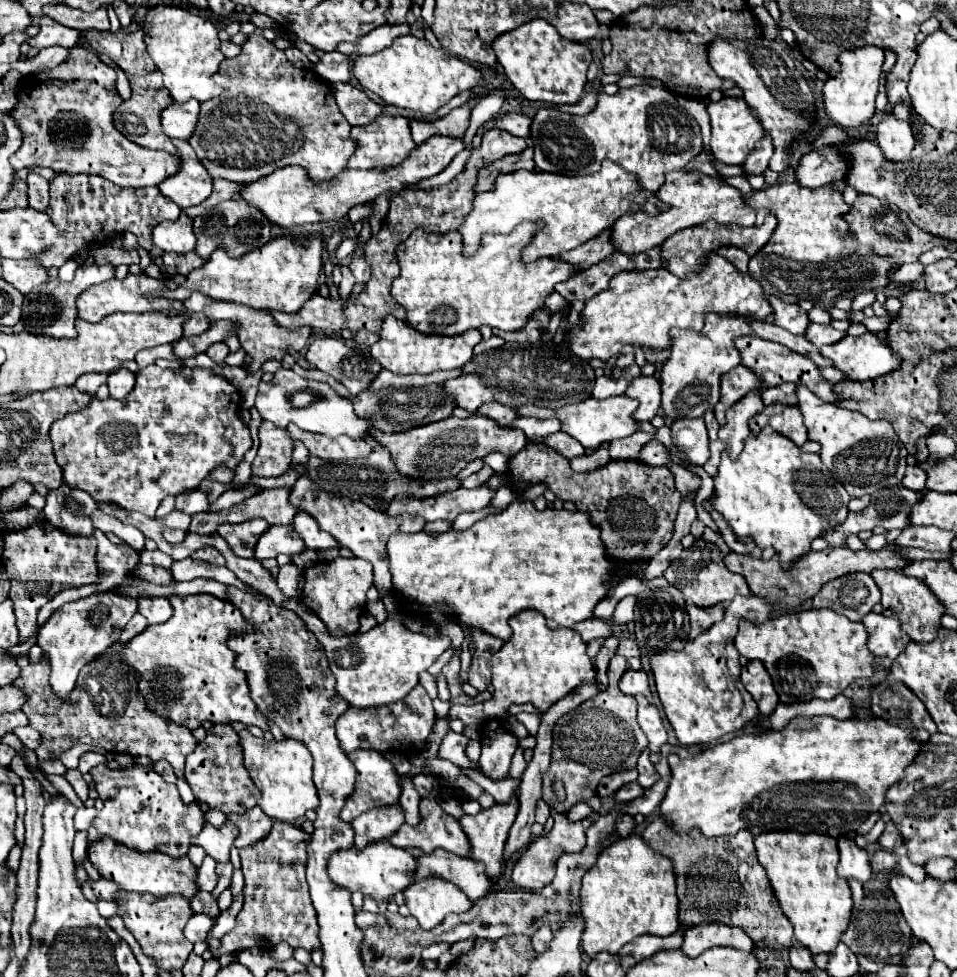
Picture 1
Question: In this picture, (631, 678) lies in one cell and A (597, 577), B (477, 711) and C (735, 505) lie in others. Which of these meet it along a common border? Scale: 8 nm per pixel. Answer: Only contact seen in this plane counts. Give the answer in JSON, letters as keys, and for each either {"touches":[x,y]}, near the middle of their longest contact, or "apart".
{"A":"apart","B":"apart","C":"apart"}

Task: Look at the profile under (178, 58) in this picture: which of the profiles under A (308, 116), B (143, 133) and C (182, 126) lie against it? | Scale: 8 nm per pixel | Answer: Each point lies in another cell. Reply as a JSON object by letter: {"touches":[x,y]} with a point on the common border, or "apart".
{"A":{"touches":[214,96]},"B":{"touches":[164,85]},"C":{"touches":[188,100]}}

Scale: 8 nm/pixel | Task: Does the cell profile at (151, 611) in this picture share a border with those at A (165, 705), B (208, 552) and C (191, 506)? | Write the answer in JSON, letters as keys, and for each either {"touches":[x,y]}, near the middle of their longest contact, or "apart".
{"A":{"touches":[169,617]},"B":"apart","C":"apart"}

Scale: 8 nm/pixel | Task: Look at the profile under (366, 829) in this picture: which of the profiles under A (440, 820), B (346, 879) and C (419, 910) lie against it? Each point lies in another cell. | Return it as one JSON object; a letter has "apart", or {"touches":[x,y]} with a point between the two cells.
{"A":{"touches":[394,832]},"B":{"touches":[368,844]},"C":"apart"}

